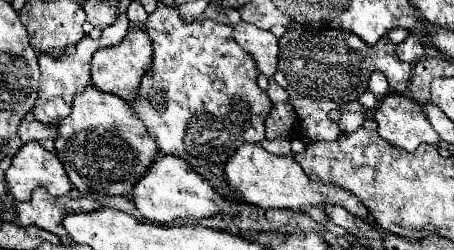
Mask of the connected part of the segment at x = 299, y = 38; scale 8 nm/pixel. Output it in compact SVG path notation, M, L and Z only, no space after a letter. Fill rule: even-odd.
M341 28L325 30L287 30L279 40L279 66L275 82L281 88L289 88L289 104L299 116L301 130L311 140L337 140L341 130L329 120L329 112L343 104L357 100L365 90L373 70L381 70L387 76L391 90L403 94L411 84L411 66L397 60L395 44L383 36L375 46L365 44L353 32Z

